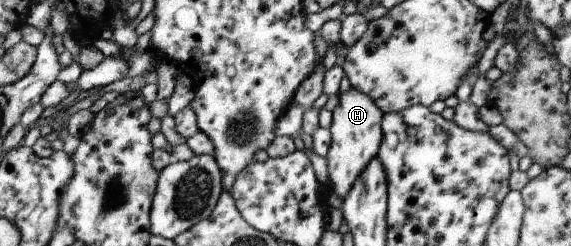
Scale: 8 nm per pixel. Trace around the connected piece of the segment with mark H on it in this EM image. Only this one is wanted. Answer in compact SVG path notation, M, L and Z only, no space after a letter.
M352 87L338 96L339 103L333 110L333 124L330 128L333 144L327 157L327 166L333 191L344 202L366 166L379 156L382 142L385 140L382 127L385 113L378 108L372 97L356 88Z

